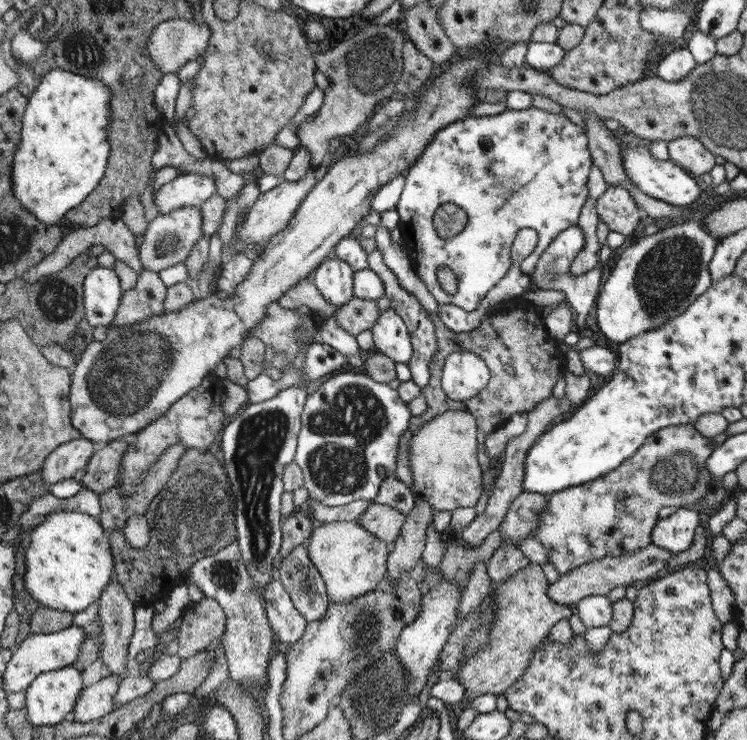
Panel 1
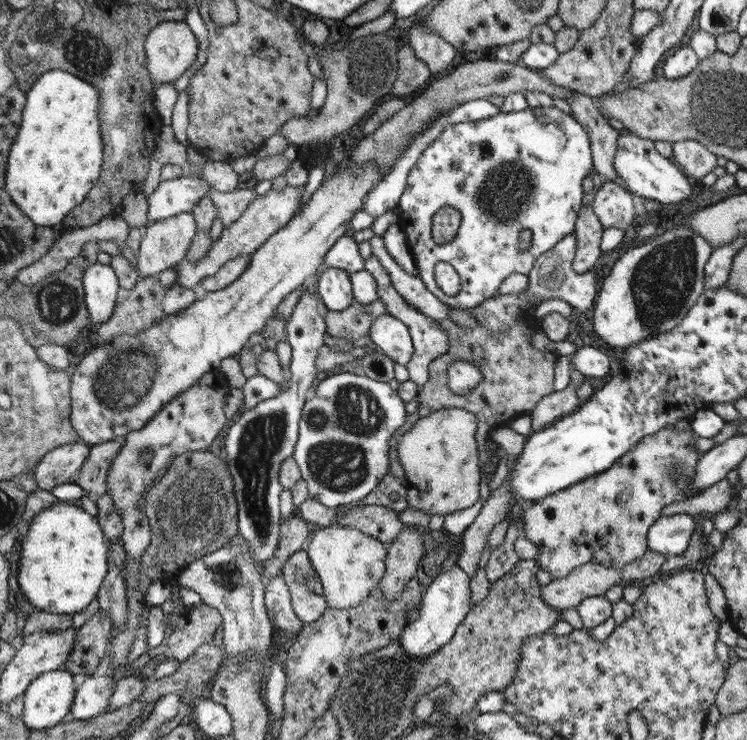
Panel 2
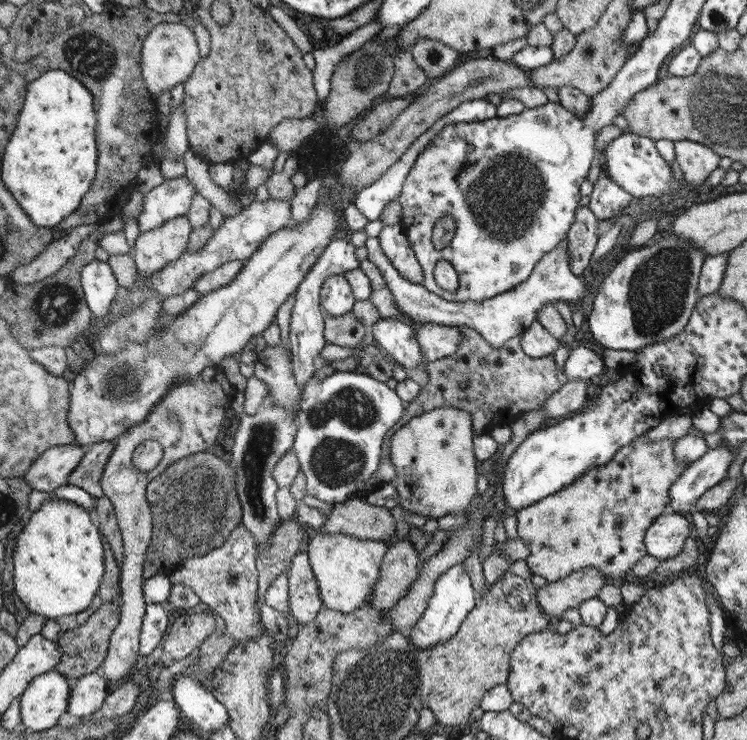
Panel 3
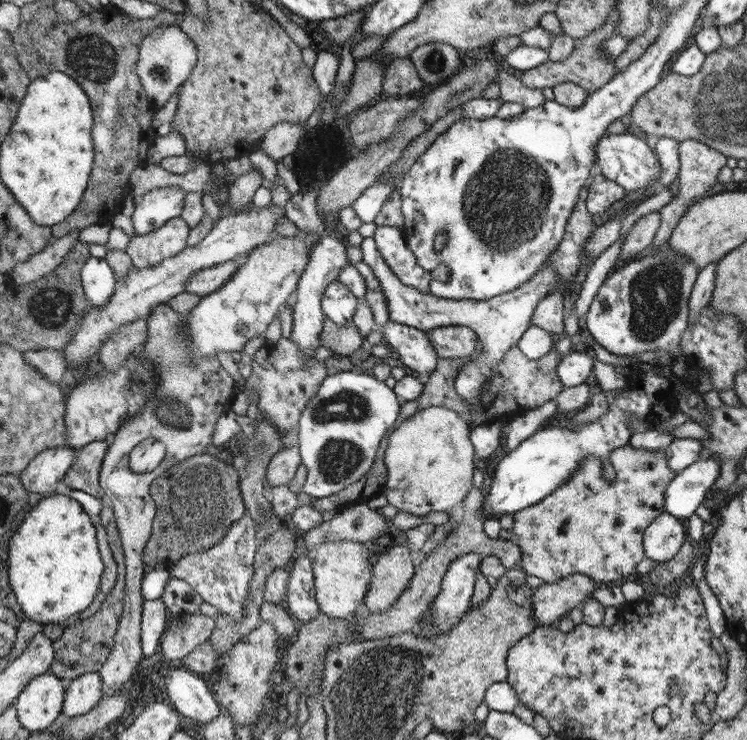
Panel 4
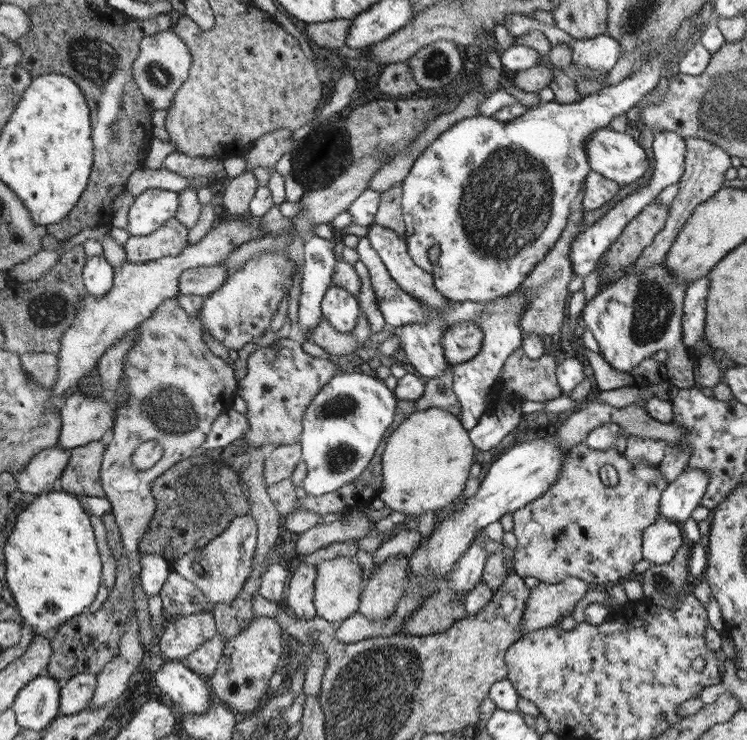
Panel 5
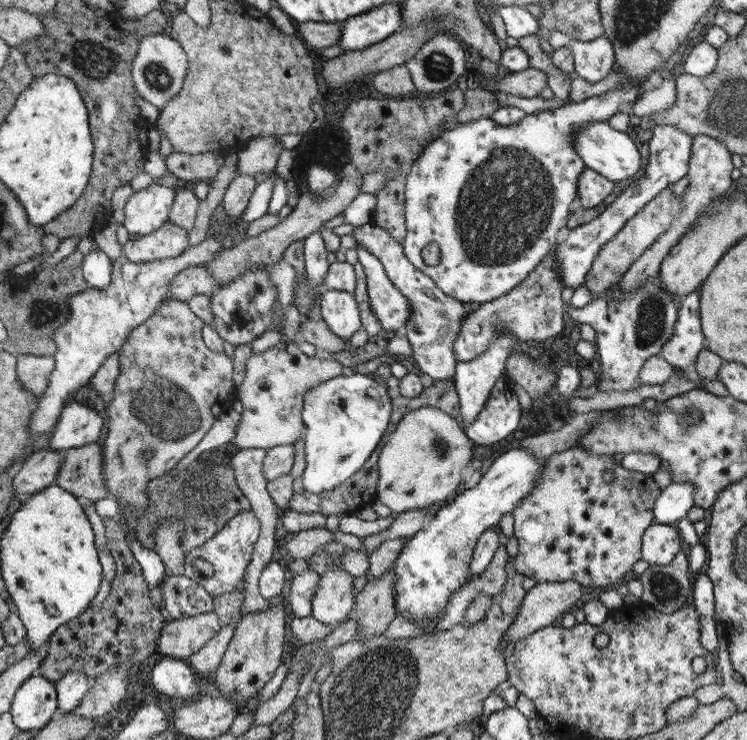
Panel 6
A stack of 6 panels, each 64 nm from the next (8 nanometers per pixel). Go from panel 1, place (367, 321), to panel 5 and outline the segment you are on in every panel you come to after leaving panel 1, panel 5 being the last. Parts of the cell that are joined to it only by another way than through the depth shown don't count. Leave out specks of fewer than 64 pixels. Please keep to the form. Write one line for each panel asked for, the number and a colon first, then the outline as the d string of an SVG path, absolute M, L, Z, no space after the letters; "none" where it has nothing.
2: M351 302L349 308L345 310L335 310L335 312L327 312L325 314L325 330L333 336L341 336L347 340L357 340L363 334L369 334L369 328L373 324L373 318L367 314L365 306L369 304L359 304L359 302Z
3: M353 312L333 316L327 314L325 318L325 340L327 344L337 344L337 346L355 346L363 338L365 326L353 316Z
4: M325 318L323 332L321 332L321 346L327 346L339 352L341 356L353 358L353 352L359 350L361 344L363 344L363 336L355 328L353 320L345 324L335 324L331 318Z
5: M321 318L321 322L317 324L317 328L313 330L311 334L311 342L321 346L327 354L333 354L333 356L341 356L341 354L351 354L351 352L357 352L357 354L363 354L363 346L357 344L355 336L351 334L351 330L347 332L339 332L335 330L327 320Z

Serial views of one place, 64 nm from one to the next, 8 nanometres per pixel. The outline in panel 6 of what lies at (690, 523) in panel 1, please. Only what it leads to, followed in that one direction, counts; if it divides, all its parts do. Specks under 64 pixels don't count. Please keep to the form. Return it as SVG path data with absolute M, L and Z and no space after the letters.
M651 524L647 532L643 532L643 546L641 556L651 566L665 566L671 564L681 548L681 540L675 528L667 524Z

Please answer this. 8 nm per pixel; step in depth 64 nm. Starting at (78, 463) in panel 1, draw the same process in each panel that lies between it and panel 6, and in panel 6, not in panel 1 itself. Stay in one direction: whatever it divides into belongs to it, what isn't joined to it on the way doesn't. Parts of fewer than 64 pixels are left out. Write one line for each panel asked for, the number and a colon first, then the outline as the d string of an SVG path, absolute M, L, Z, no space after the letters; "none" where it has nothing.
2: M77 440L73 444L65 444L55 450L49 450L37 464L35 474L31 474L35 484L39 486L39 490L49 492L59 484L71 482L71 476L77 470L81 470L91 448L93 446Z
3: M77 444L49 448L31 464L25 474L25 482L31 486L31 490L53 494L53 490L67 484L69 474L73 474L85 458L83 454L85 446Z
4: M69 446L39 452L23 470L23 474L19 474L23 488L29 490L29 494L33 492L37 496L49 496L55 490L55 484L63 480L63 476L77 460L75 456L77 456L77 448L69 448Z
5: M49 448L35 454L29 464L15 474L15 482L21 492L27 496L39 496L53 490L53 482L59 480L59 476L69 466L69 450L63 448Z
6: M51 448L31 454L29 458L23 460L23 464L19 464L19 468L15 468L13 490L21 498L29 498L53 486L63 460L65 460L63 452L55 452Z

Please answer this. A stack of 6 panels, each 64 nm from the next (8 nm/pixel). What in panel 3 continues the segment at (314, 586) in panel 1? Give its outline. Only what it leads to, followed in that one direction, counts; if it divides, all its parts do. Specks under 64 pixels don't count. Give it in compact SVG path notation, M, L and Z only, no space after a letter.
M305 550L297 552L291 558L289 568L285 570L285 576L287 576L287 584L289 584L291 618L295 620L297 626L311 624L325 606L321 600L317 576L309 564L309 556Z

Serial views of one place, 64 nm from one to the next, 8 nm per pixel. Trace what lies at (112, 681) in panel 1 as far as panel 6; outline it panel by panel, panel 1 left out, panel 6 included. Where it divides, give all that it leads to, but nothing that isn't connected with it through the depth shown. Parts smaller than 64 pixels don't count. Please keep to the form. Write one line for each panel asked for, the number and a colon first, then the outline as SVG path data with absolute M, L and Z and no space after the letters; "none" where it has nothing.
2: M119 676L87 678L75 692L75 702L71 704L71 714L75 722L85 722L97 718L109 710L109 700L117 686Z
3: M97 674L81 676L71 686L71 702L69 702L67 712L75 716L77 722L87 720L105 704L105 698L109 698L111 690L113 686Z
4: M97 672L77 676L67 686L67 702L63 704L63 714L71 716L71 718L89 714L91 708L103 698L105 698L103 682Z
5: M77 674L71 676L67 682L63 682L61 688L61 708L59 712L63 716L73 716L91 706L93 694L95 694L97 678L95 674Z
6: M67 672L59 682L55 682L59 692L59 708L57 714L71 714L83 700L85 694L93 688L93 678L83 672Z

